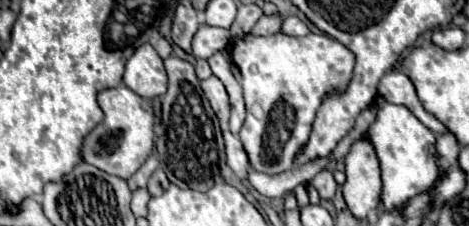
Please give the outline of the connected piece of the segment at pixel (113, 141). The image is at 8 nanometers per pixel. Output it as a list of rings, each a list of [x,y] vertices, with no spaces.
[[[119,85],[105,89],[97,95],[99,107],[103,109],[103,121],[83,139],[81,157],[85,163],[121,179],[129,179],[145,163],[153,151],[153,109],[151,105],[133,93],[129,87]]]

